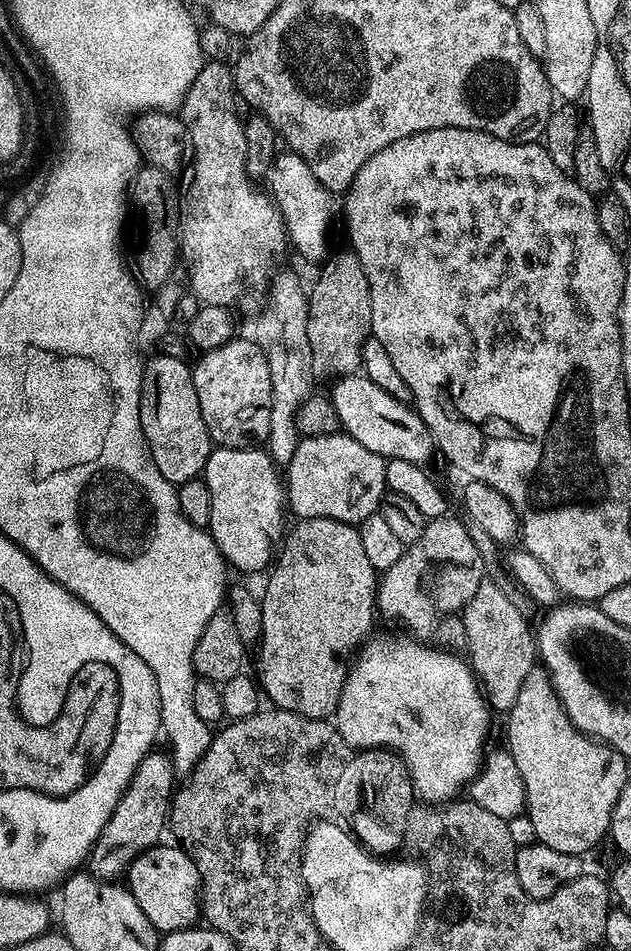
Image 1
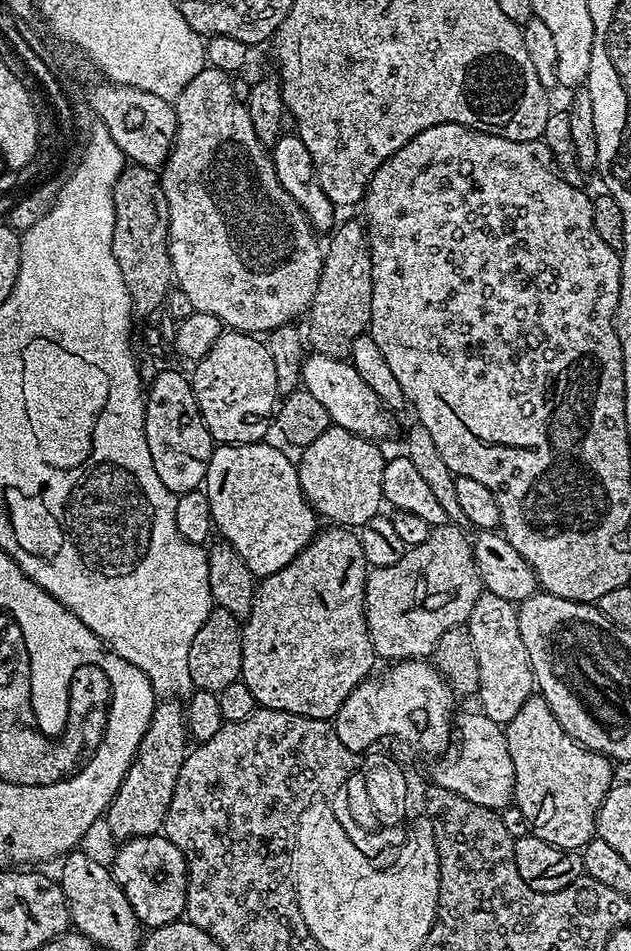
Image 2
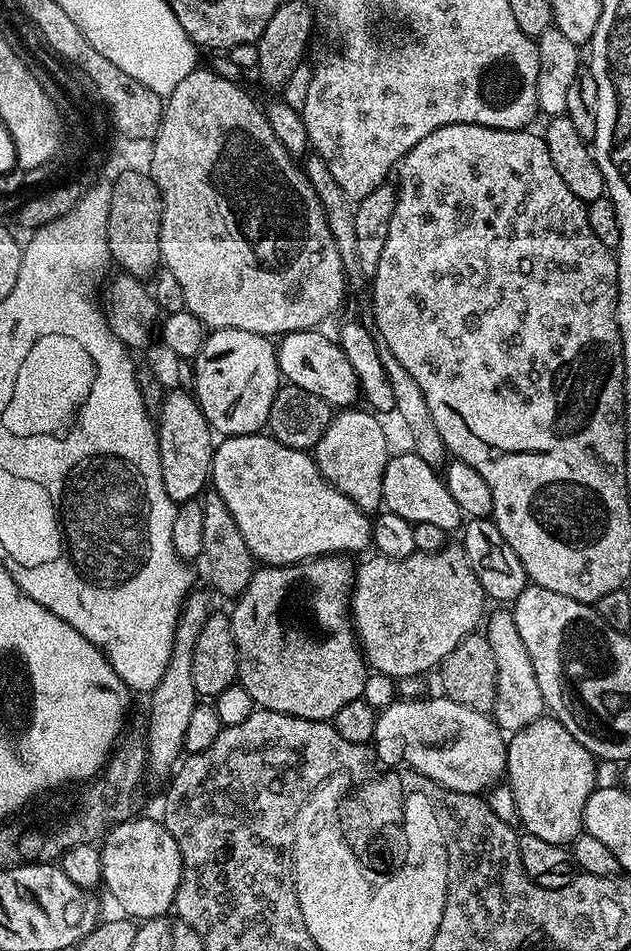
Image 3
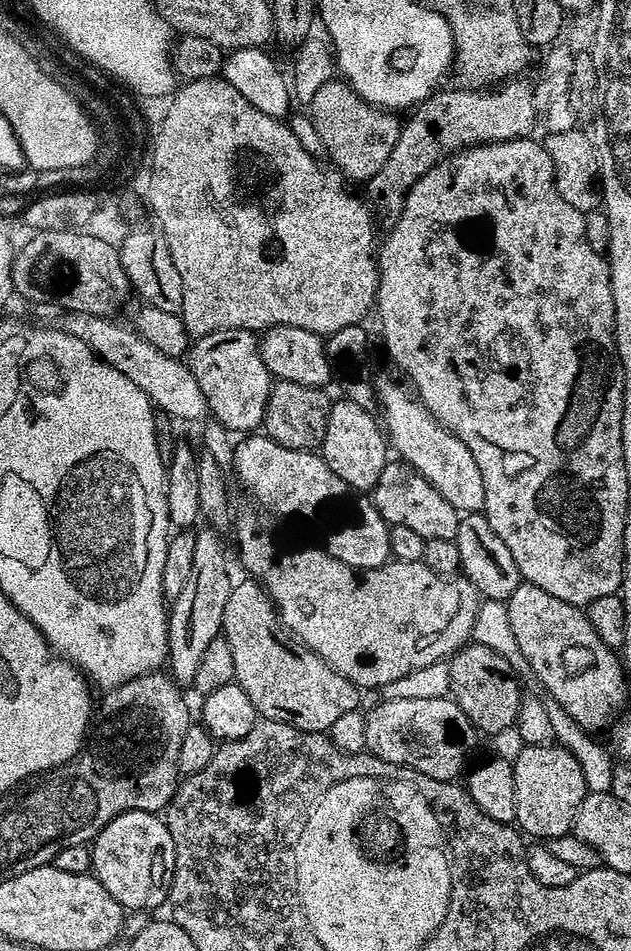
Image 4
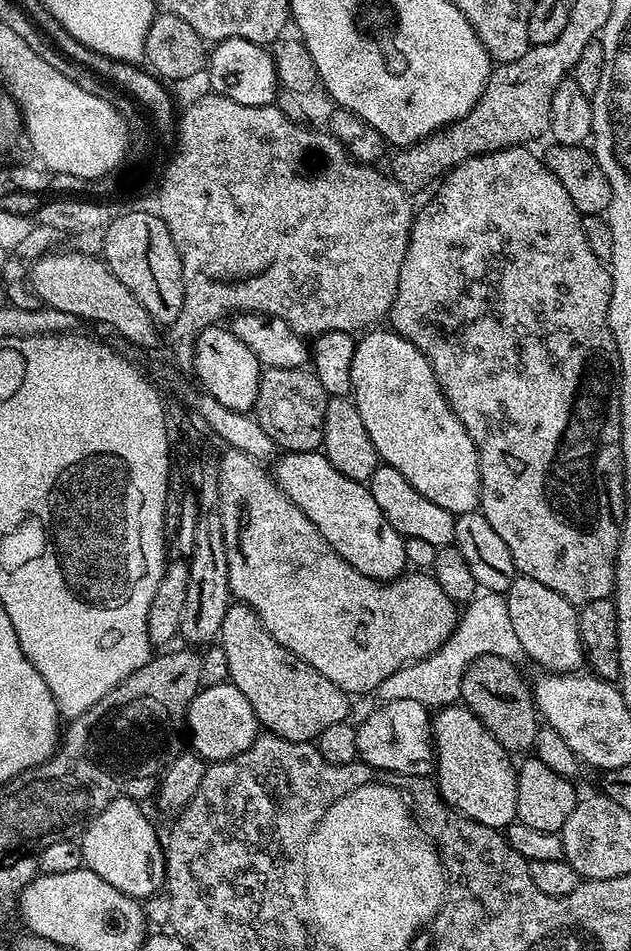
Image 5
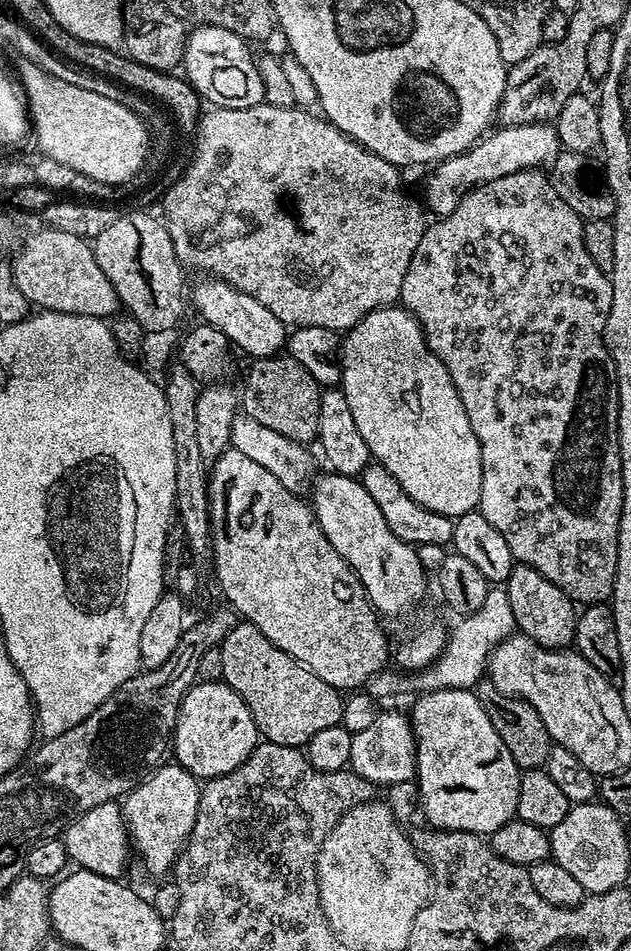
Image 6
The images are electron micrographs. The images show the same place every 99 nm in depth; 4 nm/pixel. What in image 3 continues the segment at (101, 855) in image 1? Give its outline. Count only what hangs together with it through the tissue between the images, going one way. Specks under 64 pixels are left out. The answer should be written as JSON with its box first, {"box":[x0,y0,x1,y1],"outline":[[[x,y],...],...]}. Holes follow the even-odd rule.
{"box":[146,590,214,777],"outline":[[[199,590],[189,592],[188,597],[184,599],[184,604],[180,607],[180,617],[168,669],[166,674],[162,674],[162,682],[158,682],[156,689],[150,693],[152,709],[148,712],[146,743],[148,746],[147,771],[151,775],[153,772],[156,776],[166,775],[167,777],[177,767],[184,752],[186,726],[190,723],[190,714],[194,714],[194,706],[198,703],[192,677],[192,655],[194,646],[198,642],[198,634],[202,634],[202,626],[206,626],[206,618],[212,615],[213,611],[214,605],[211,598]]]}

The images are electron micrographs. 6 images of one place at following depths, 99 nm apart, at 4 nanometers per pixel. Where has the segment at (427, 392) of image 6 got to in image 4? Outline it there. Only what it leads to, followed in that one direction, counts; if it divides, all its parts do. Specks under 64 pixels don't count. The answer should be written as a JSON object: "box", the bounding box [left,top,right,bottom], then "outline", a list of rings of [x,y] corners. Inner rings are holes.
{"box":[375,380,486,514],"outline":[[[384,380],[381,384],[377,383],[375,389],[379,411],[381,413],[384,411],[382,424],[386,429],[386,439],[391,451],[411,468],[419,470],[434,486],[434,490],[438,490],[438,494],[442,494],[442,498],[446,498],[446,502],[450,502],[450,506],[457,508],[461,514],[480,512],[484,507],[486,490],[482,482],[482,470],[478,470],[478,462],[474,462],[474,454],[470,454],[470,450],[466,450],[466,442],[454,438],[454,434],[450,434],[450,430],[443,428],[432,417],[427,406],[409,389],[408,393],[398,381]]]}

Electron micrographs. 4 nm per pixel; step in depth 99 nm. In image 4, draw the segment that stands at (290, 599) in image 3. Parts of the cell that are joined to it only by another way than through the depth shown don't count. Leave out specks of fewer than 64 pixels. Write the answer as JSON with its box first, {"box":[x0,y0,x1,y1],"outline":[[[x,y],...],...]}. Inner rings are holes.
{"box":[222,578,361,733],"outline":[[[244,578],[241,584],[239,581],[233,587],[230,598],[226,598],[226,614],[222,614],[222,635],[230,642],[230,651],[234,653],[235,683],[239,684],[242,690],[246,690],[246,694],[250,694],[250,702],[254,702],[257,713],[263,719],[293,724],[303,732],[327,733],[328,728],[334,726],[334,721],[342,718],[342,714],[350,714],[361,707],[361,689],[351,684],[319,654],[286,635],[275,604],[268,597],[263,584],[255,579]]]}

